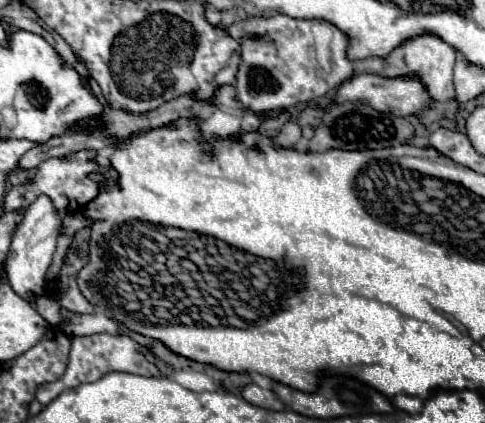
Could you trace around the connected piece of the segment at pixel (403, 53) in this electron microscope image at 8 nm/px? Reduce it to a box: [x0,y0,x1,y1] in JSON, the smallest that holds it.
[383,37,455,103]

